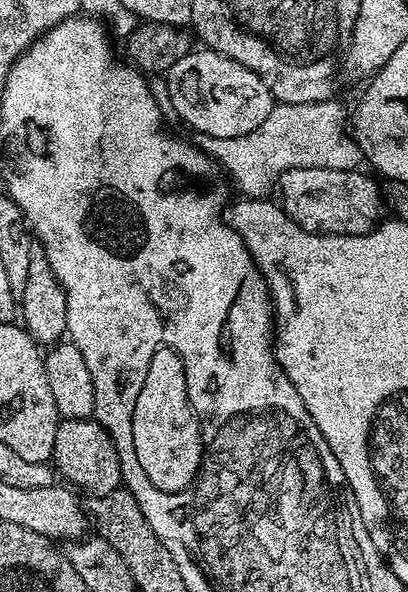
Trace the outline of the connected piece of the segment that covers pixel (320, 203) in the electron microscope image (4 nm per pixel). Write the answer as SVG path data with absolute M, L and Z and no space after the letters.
M289 168L279 177L280 203L288 216L308 232L322 236L362 236L364 232L372 232L382 219L383 188L372 180L374 177L368 171L360 171Z

